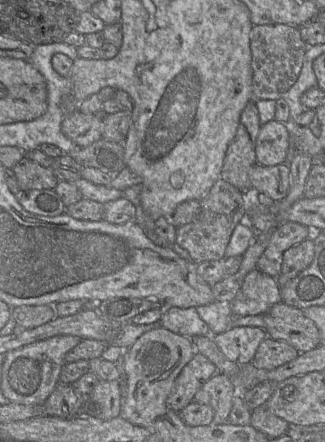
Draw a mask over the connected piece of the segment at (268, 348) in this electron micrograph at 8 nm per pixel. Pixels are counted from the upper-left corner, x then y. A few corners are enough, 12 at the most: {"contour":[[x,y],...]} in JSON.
{"contour":[[268,336],[251,364],[271,370],[294,360],[298,350]]}

